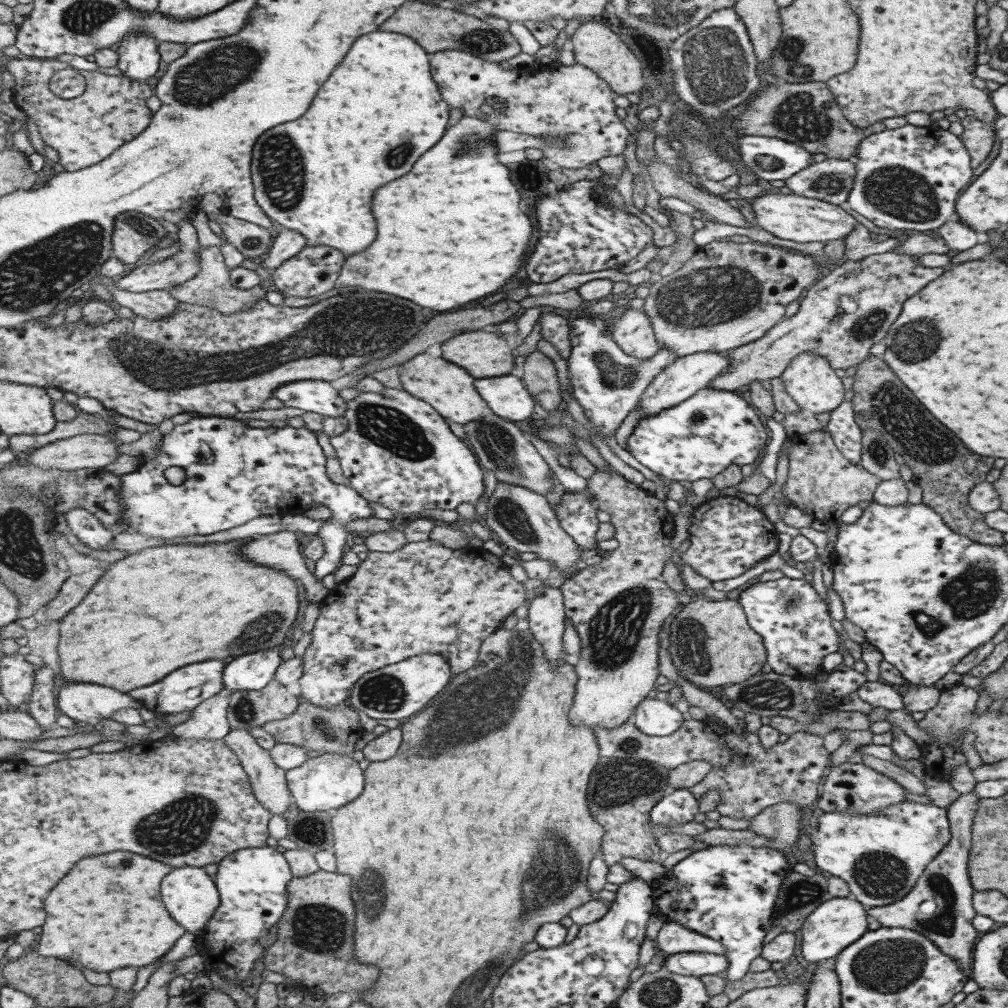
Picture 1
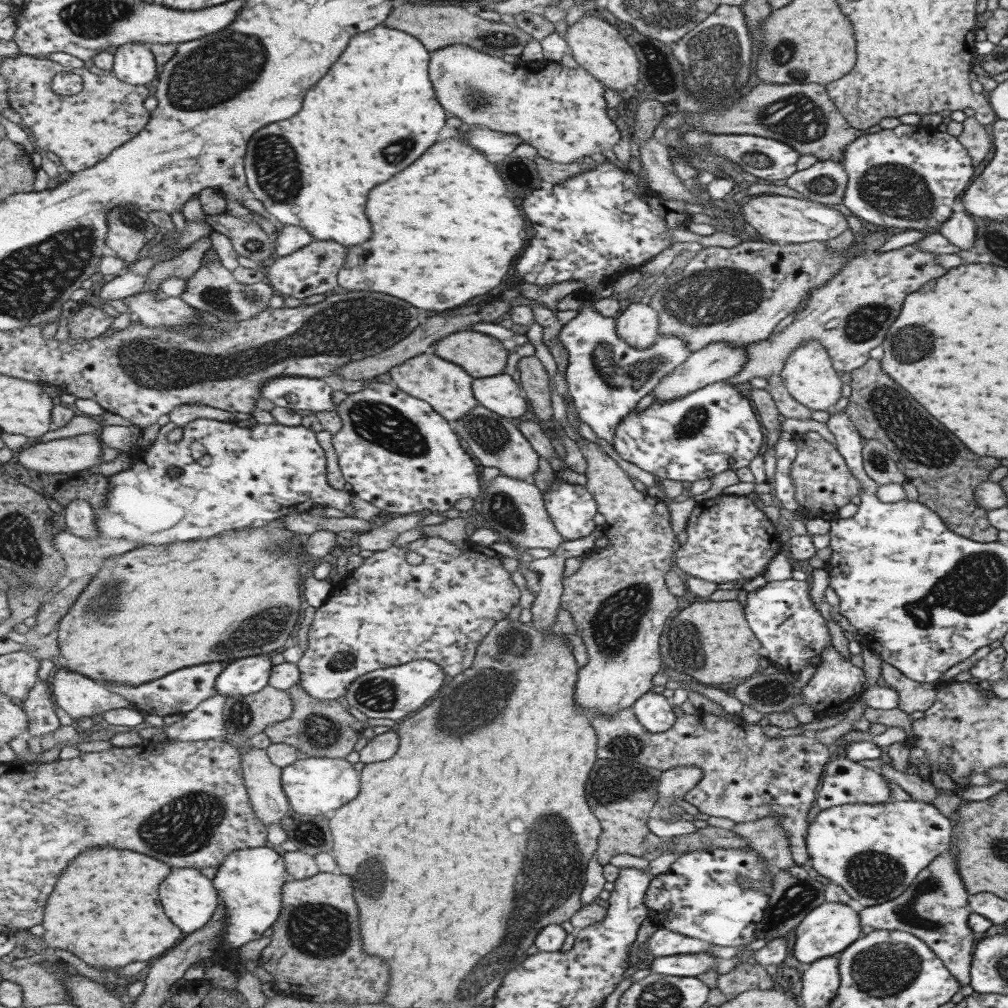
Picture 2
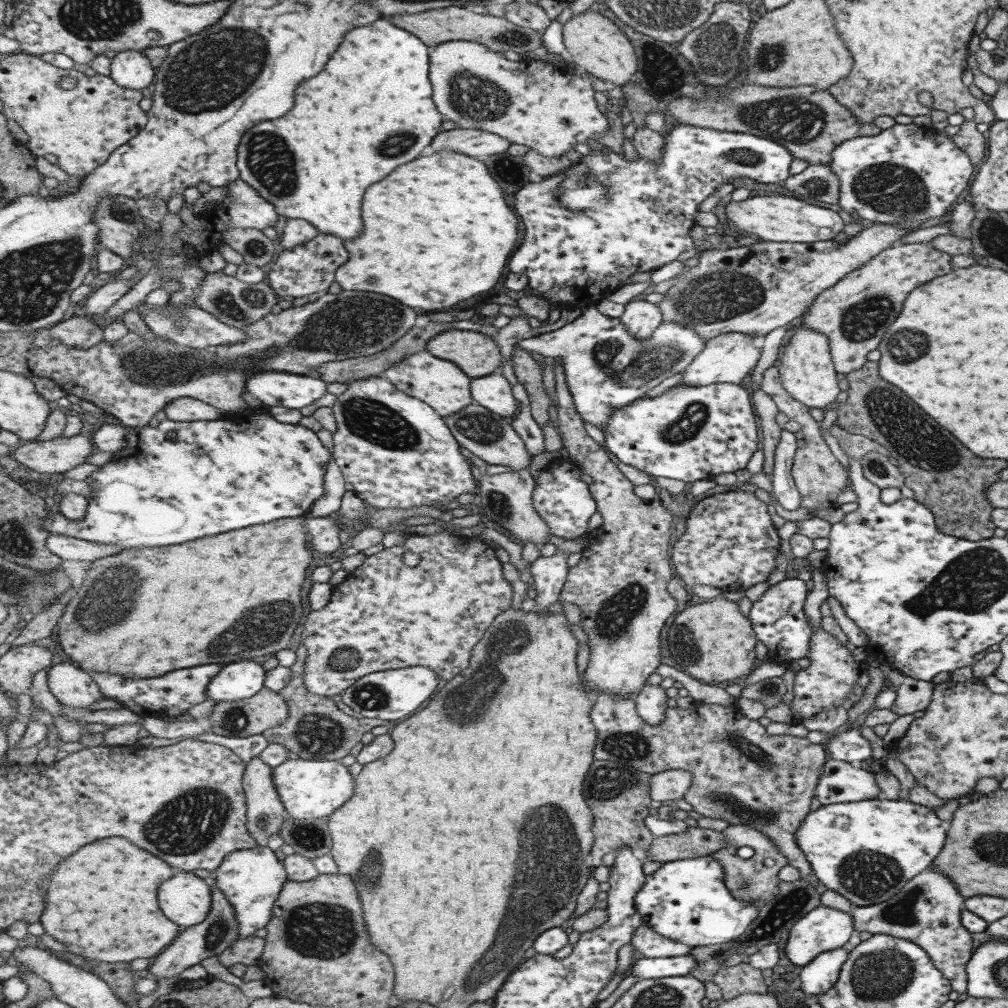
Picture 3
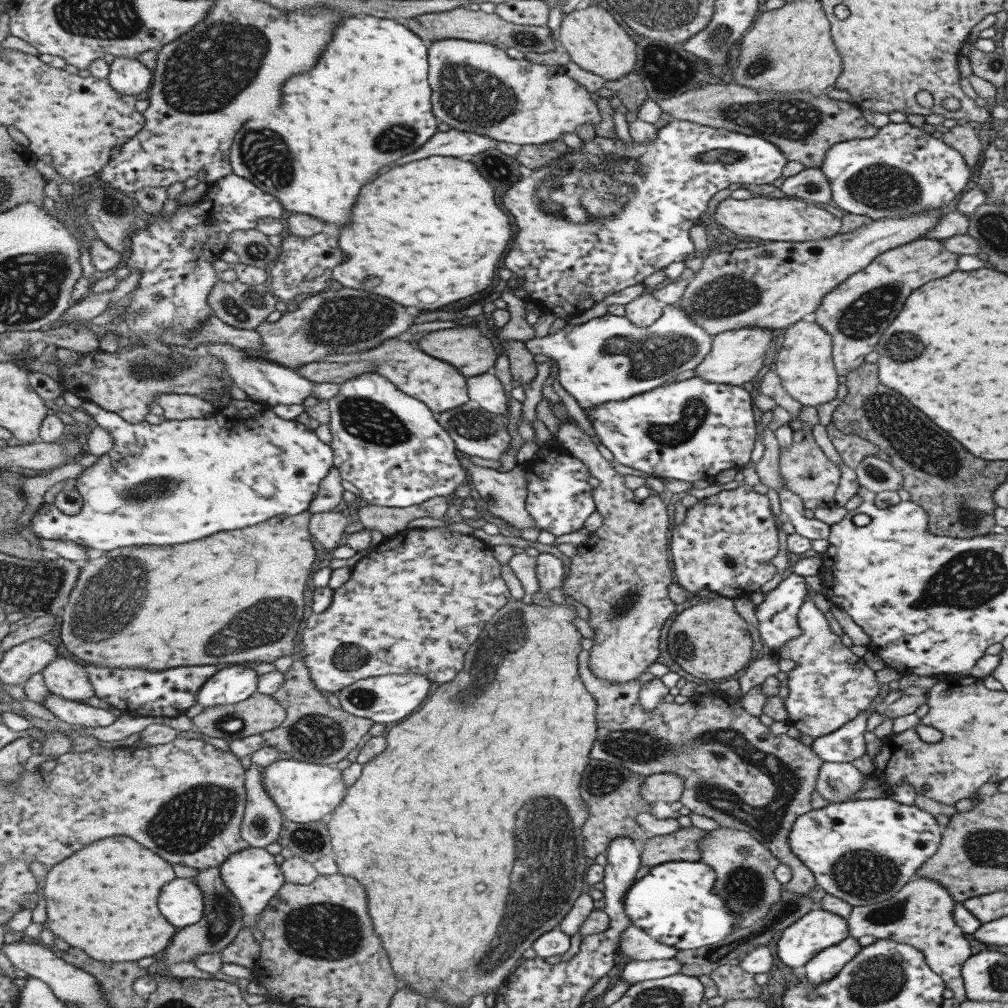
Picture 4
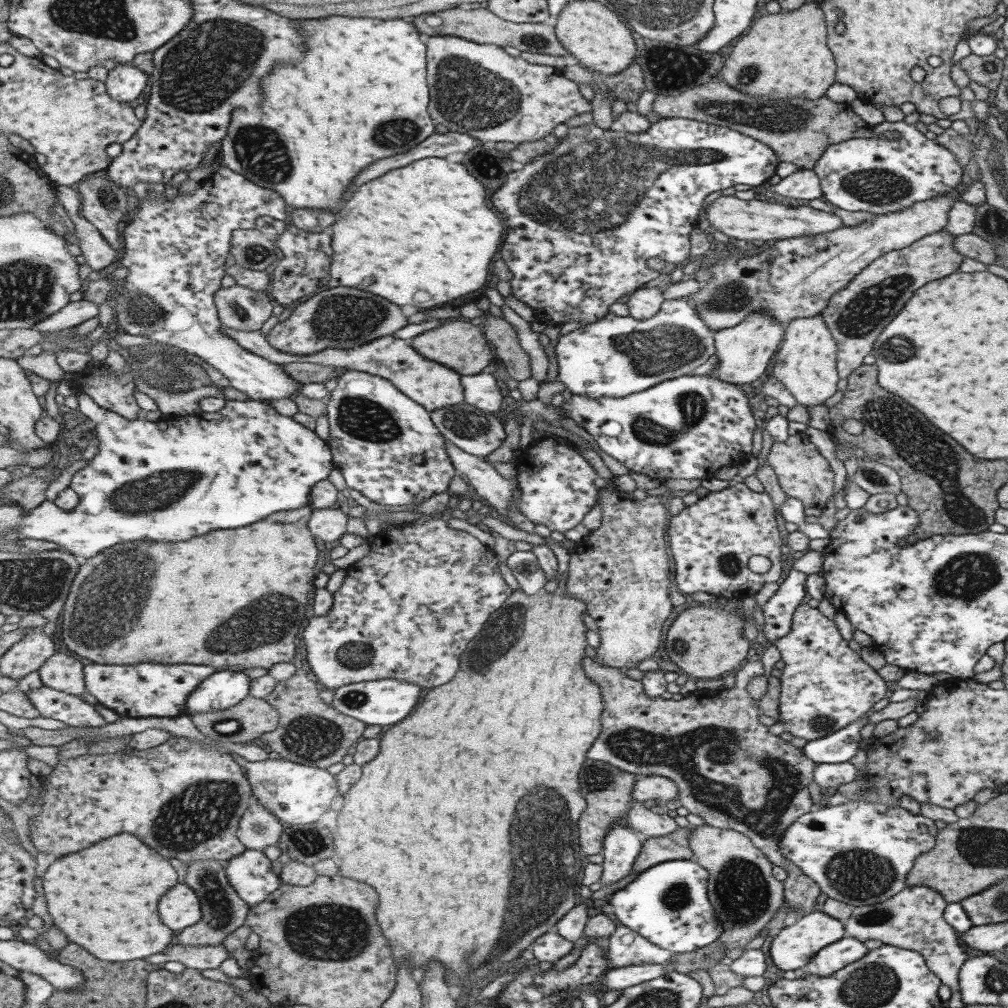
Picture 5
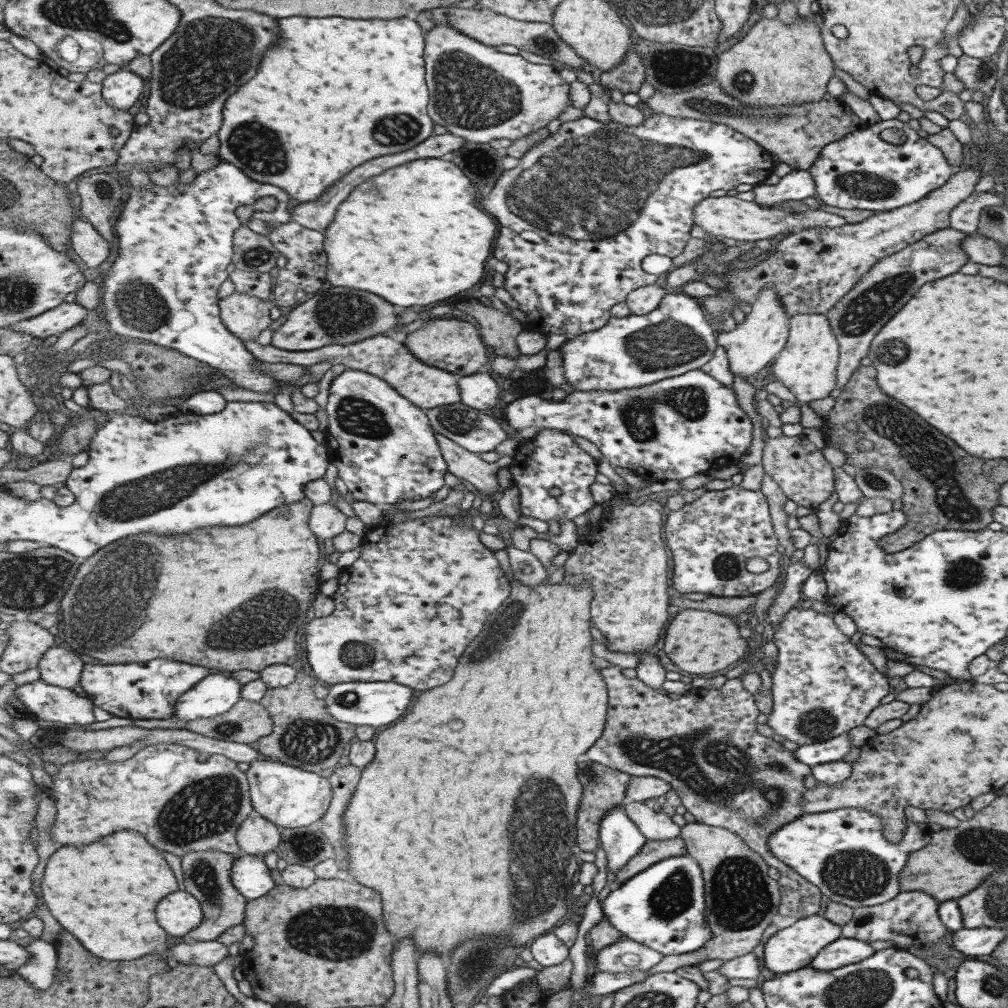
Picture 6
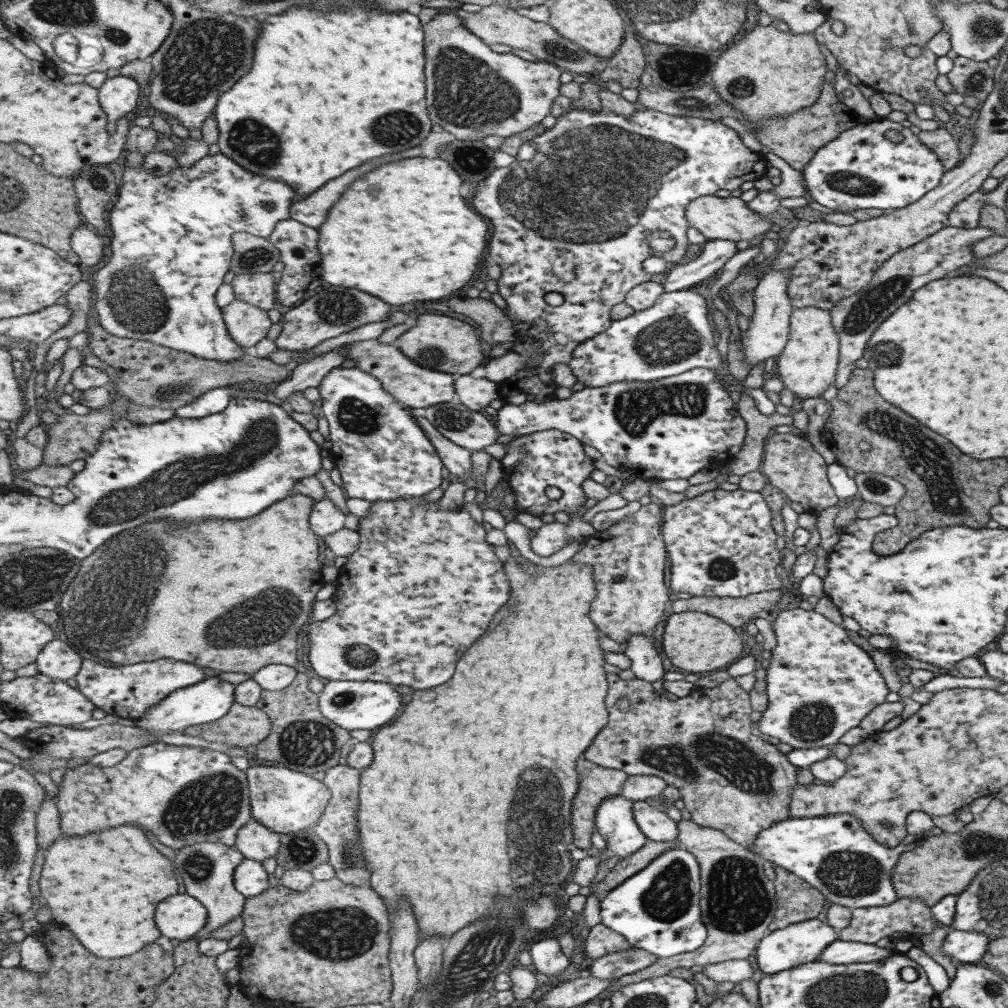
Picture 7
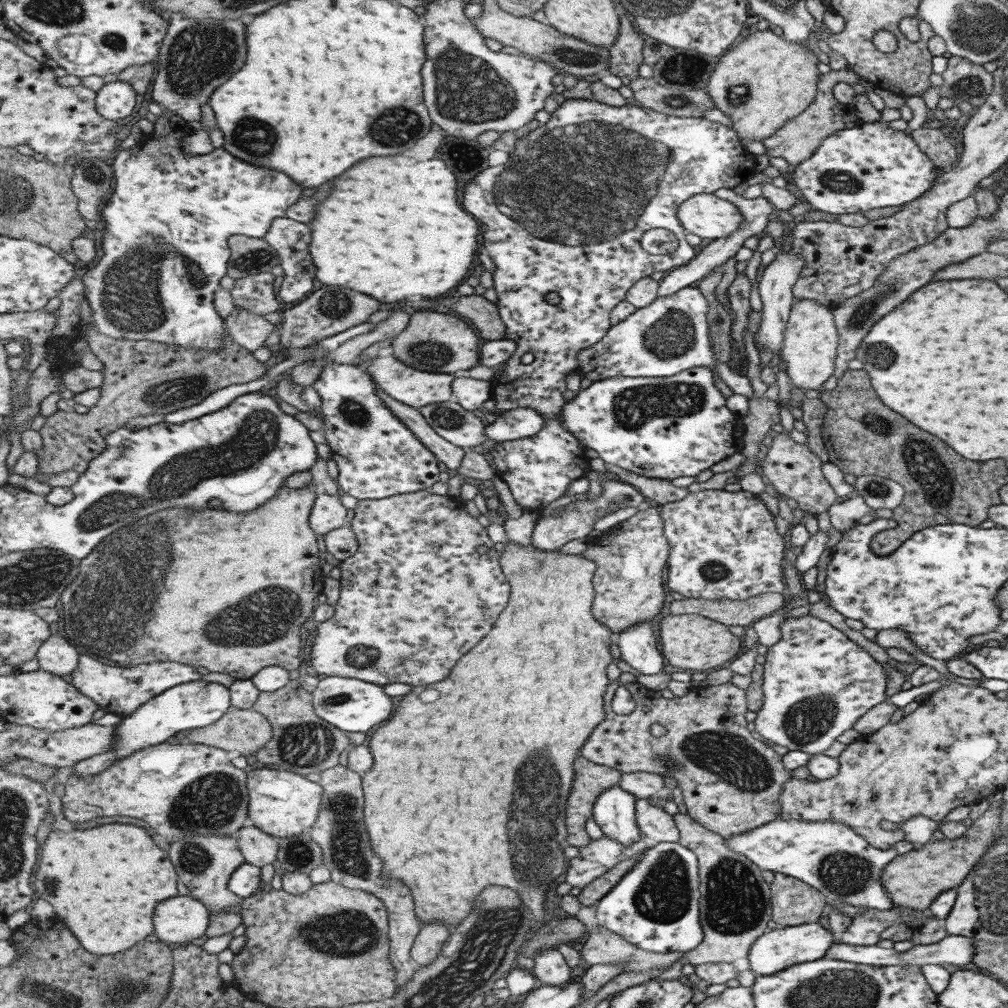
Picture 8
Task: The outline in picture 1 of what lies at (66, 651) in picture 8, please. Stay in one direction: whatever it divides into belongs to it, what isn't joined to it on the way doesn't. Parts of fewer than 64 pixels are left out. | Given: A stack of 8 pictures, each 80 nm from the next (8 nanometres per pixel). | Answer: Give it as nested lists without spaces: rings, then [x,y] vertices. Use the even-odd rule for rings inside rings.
[[[64,680],[58,692],[58,709],[74,722],[95,725],[95,721],[111,719],[118,710],[142,707],[131,695],[102,684]]]

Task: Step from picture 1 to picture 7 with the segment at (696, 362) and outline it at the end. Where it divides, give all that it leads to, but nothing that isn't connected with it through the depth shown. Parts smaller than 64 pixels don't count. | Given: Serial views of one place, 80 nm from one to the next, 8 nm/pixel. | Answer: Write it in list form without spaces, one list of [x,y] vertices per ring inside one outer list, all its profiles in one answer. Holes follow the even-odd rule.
[[[767,271],[754,288],[752,301],[754,311],[751,321],[745,333],[740,332],[741,350],[745,355],[745,362],[752,368],[758,362],[763,362],[767,358],[776,358],[783,350],[788,335],[789,317],[792,311],[789,297],[786,293],[788,274],[785,271]]]

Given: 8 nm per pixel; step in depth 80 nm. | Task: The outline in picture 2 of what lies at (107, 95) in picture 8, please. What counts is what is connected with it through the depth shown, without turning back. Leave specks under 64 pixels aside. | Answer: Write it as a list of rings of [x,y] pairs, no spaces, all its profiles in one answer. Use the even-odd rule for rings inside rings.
[[[131,42],[116,50],[112,74],[127,84],[141,85],[153,82],[160,75],[155,54],[147,44]]]

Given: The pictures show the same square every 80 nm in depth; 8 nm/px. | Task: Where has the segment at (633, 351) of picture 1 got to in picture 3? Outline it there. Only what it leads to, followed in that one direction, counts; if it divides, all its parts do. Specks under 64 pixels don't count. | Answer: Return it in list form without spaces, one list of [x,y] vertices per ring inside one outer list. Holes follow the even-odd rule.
[[[637,299],[624,305],[619,320],[628,333],[643,340],[650,337],[651,331],[662,321],[662,314],[657,304]]]

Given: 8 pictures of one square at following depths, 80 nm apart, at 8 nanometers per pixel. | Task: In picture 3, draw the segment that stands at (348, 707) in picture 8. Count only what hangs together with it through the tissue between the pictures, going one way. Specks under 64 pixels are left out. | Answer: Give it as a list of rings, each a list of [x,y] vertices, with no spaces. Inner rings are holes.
[[[430,665],[373,672],[355,682],[339,698],[363,717],[402,722],[417,712],[433,694],[435,695],[435,690],[439,686],[439,679],[438,673]]]

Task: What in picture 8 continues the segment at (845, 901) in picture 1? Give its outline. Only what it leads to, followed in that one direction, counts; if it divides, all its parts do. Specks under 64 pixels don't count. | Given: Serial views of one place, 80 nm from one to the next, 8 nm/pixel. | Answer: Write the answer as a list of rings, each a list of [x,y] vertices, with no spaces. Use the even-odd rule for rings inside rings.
[[[817,922],[789,926],[781,930],[770,930],[759,936],[751,943],[746,958],[749,961],[749,969],[759,976],[767,976],[783,971],[793,964],[812,962],[824,957],[825,952],[834,942],[835,938],[829,930],[825,930]]]

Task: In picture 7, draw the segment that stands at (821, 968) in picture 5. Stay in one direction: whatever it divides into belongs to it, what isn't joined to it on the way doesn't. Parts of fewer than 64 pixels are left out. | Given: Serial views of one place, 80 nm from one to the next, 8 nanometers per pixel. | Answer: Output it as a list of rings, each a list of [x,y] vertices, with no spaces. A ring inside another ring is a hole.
[[[835,939],[819,955],[817,962],[823,964],[855,964],[887,959],[893,950],[885,950],[874,944],[845,942]]]

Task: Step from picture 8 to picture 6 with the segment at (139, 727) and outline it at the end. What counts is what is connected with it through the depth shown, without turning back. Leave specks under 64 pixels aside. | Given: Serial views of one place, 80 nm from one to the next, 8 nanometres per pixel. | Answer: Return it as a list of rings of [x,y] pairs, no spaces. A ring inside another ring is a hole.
[[[228,672],[210,674],[207,678],[198,682],[196,688],[191,688],[187,694],[178,698],[175,706],[173,706],[174,710],[171,717],[184,720],[187,723],[201,718],[214,718],[229,712],[242,699],[242,695],[243,684],[230,677]]]

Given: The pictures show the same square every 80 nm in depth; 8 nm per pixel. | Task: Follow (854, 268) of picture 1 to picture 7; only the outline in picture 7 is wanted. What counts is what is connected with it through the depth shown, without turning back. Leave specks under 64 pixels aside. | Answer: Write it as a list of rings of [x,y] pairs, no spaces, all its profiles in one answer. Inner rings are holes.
[[[947,225],[945,228],[935,231],[931,236],[920,240],[917,244],[893,253],[883,264],[880,264],[865,288],[837,301],[829,310],[833,330],[838,336],[835,387],[841,388],[849,380],[851,370],[856,368],[854,362],[862,357],[871,333],[895,308],[899,308],[911,298],[913,290],[921,288],[932,280],[947,276],[957,267],[968,265],[974,259],[972,244],[992,235],[992,230],[987,227],[955,228]]]

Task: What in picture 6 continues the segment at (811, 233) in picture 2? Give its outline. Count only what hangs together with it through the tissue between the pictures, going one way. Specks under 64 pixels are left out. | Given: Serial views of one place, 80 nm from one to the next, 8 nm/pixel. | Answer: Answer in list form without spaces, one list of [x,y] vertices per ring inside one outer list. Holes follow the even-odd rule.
[[[734,196],[707,197],[695,203],[693,210],[693,224],[702,228],[703,232],[709,233],[714,239],[732,238],[738,243],[761,240],[763,238],[775,241],[782,238],[781,234],[795,233],[808,228],[835,228],[843,226],[846,220],[841,216],[829,214],[819,209],[809,209],[801,214],[786,214],[783,210],[775,210],[769,206],[759,206],[753,201],[747,202]]]

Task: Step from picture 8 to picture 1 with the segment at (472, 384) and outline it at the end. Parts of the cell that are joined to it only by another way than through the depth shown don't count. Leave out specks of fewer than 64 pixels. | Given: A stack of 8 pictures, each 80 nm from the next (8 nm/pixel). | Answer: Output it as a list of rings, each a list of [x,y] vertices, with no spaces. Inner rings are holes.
[[[511,374],[476,379],[475,386],[497,416],[509,421],[523,421],[535,410],[536,398],[522,378]]]

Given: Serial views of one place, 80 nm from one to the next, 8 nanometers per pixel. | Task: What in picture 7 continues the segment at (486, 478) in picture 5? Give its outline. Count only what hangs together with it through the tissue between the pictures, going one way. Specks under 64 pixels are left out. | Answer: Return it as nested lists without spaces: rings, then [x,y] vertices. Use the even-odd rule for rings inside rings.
[[[414,411],[415,419],[419,421],[419,425],[423,426],[423,430],[426,430],[427,437],[431,438],[431,443],[435,445],[435,449],[439,452],[439,457],[446,465],[446,468],[451,473],[452,478],[469,478],[475,480],[478,485],[483,483],[485,474],[483,476],[473,477],[470,474],[471,466],[473,466],[473,460],[471,460],[471,451],[467,448],[463,448],[455,442],[446,438],[439,430],[435,429],[435,426],[423,416],[421,411]]]

